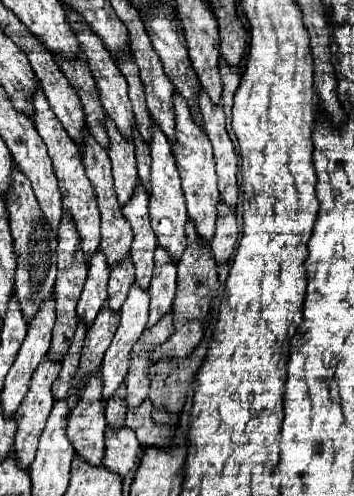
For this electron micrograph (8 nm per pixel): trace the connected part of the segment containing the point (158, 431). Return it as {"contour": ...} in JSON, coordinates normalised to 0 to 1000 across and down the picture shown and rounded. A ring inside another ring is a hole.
{"contour":[[[427,806],[404,810],[404,819],[387,819],[381,827],[359,827],[353,855],[381,867],[387,887],[404,899],[472,899],[489,867],[483,859],[438,855],[427,843],[427,827],[432,827]]]}

